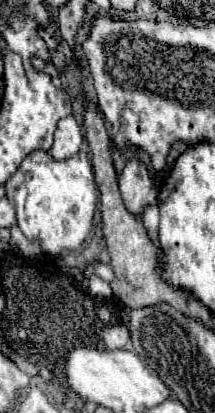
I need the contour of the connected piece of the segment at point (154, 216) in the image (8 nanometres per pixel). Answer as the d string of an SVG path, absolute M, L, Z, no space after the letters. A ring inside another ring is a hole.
M148 207L144 213L142 213L142 225L146 229L146 235L150 237L150 241L160 247L160 241L158 241L158 221L160 221L160 215L158 215L158 207Z

